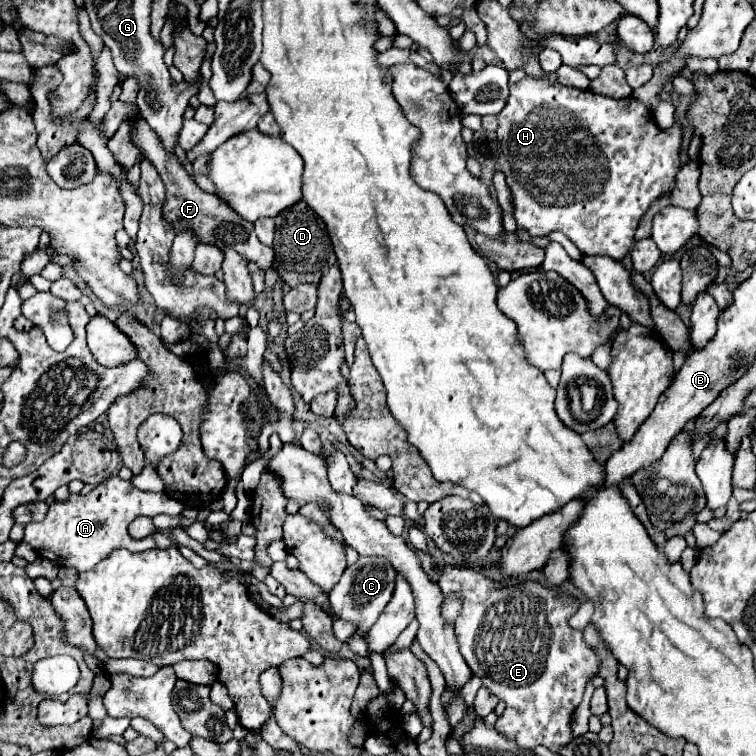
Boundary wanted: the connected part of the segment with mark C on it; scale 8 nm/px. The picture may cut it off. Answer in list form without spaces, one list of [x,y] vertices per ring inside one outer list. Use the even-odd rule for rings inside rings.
[[[360,556],[356,564],[344,570],[340,582],[328,594],[332,614],[340,620],[352,622],[356,626],[356,634],[364,640],[364,632],[368,632],[368,628],[376,624],[380,612],[386,608],[388,600],[392,598],[394,576],[396,576],[396,570],[382,556]]]

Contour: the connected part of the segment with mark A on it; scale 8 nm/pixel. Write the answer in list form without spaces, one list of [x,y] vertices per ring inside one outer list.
[[[112,476],[92,488],[86,496],[70,494],[66,504],[50,504],[50,510],[42,522],[28,522],[24,530],[24,540],[42,556],[60,566],[72,566],[78,572],[90,570],[96,562],[106,558],[116,548],[128,548],[130,552],[142,552],[154,548],[152,538],[134,540],[128,536],[128,524],[136,516],[155,517],[156,514],[178,516],[185,503],[167,494],[154,494],[136,490],[130,482]]]

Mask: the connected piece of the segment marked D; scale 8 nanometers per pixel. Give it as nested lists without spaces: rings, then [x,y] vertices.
[[[298,200],[276,216],[276,236],[272,248],[276,254],[276,270],[290,288],[300,282],[318,282],[324,272],[328,272],[328,268],[336,264],[326,226],[322,224],[322,218],[304,200]]]

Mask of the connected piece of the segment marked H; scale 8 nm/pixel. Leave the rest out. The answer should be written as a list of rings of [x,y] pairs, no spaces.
[[[526,76],[524,80],[510,84],[510,98],[508,104],[504,106],[504,110],[498,114],[498,160],[496,160],[496,168],[502,170],[506,174],[506,182],[508,188],[512,190],[512,202],[514,202],[514,218],[518,222],[518,228],[526,228],[532,236],[546,236],[552,230],[560,230],[564,232],[574,244],[576,248],[580,248],[580,252],[584,254],[604,254],[610,256],[614,260],[622,260],[632,244],[634,244],[634,232],[638,228],[640,218],[646,214],[648,206],[662,196],[664,192],[670,192],[674,188],[674,176],[680,168],[680,156],[678,156],[678,148],[680,148],[680,136],[682,130],[678,124],[674,124],[670,130],[660,130],[654,122],[652,112],[640,104],[638,100],[634,100],[632,96],[626,100],[614,100],[614,98],[604,98],[604,96],[596,96],[588,90],[576,90],[572,86],[562,86],[558,82],[548,82],[548,76],[536,80]]]

